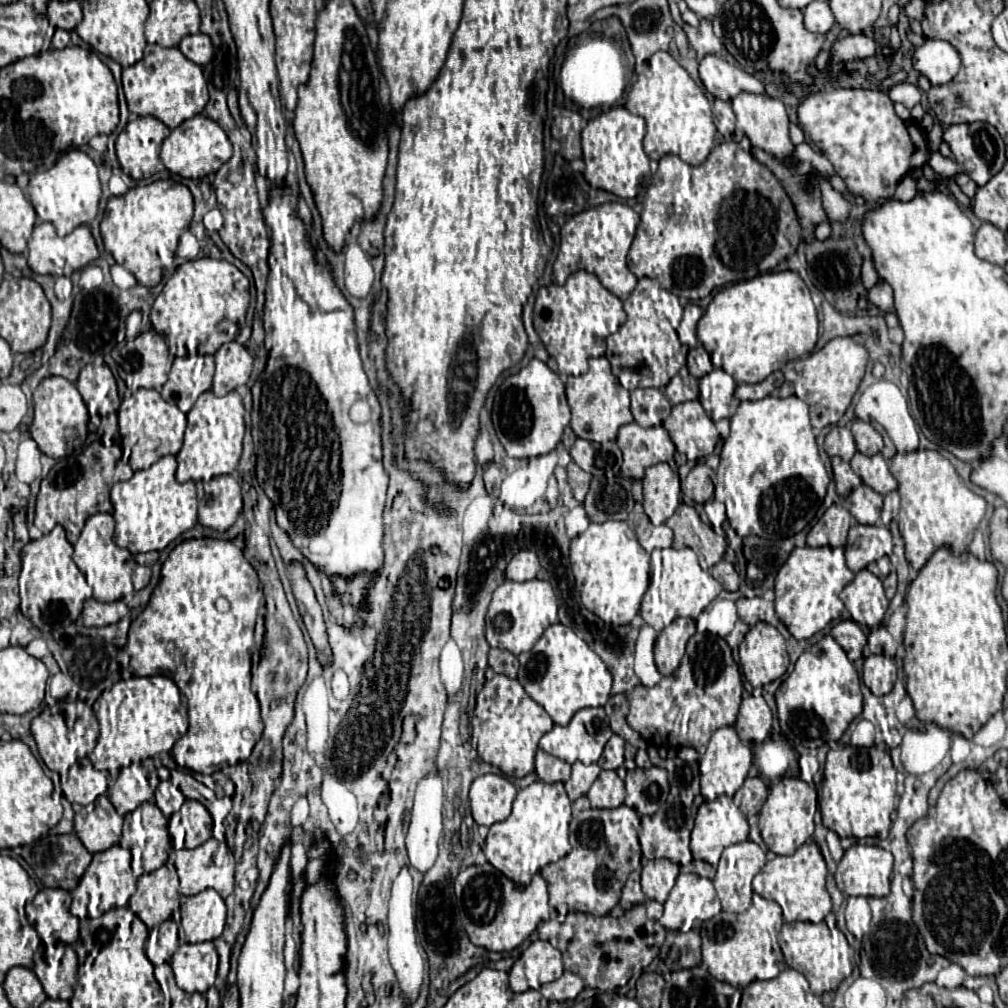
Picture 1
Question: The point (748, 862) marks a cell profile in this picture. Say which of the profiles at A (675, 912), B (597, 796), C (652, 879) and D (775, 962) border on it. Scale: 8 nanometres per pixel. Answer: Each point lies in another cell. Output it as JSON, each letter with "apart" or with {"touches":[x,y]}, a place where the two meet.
{"A":{"touches":[717,895]},"B":"apart","C":"apart","D":{"touches":[742,911]}}

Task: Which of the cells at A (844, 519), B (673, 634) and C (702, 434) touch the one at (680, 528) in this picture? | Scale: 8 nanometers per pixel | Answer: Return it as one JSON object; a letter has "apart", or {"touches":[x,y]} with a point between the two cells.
{"A":"apart","B":"apart","C":"apart"}

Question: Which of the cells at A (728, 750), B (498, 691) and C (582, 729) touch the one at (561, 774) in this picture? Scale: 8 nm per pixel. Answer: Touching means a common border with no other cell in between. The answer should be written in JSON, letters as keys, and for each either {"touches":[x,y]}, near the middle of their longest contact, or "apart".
{"A":"apart","B":{"touches":[534,760]},"C":{"touches":[555,756]}}

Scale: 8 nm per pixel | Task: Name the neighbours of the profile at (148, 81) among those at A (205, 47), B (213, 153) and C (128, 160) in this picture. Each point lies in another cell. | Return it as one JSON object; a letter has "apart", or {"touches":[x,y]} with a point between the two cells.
{"A":{"touches":[187,57]},"B":{"touches":[185,120]},"C":{"touches":[157,119]}}

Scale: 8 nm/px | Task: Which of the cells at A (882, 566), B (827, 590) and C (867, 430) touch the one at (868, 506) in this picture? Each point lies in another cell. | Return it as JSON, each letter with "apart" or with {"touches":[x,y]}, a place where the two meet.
{"A":"apart","B":"apart","C":"apart"}

